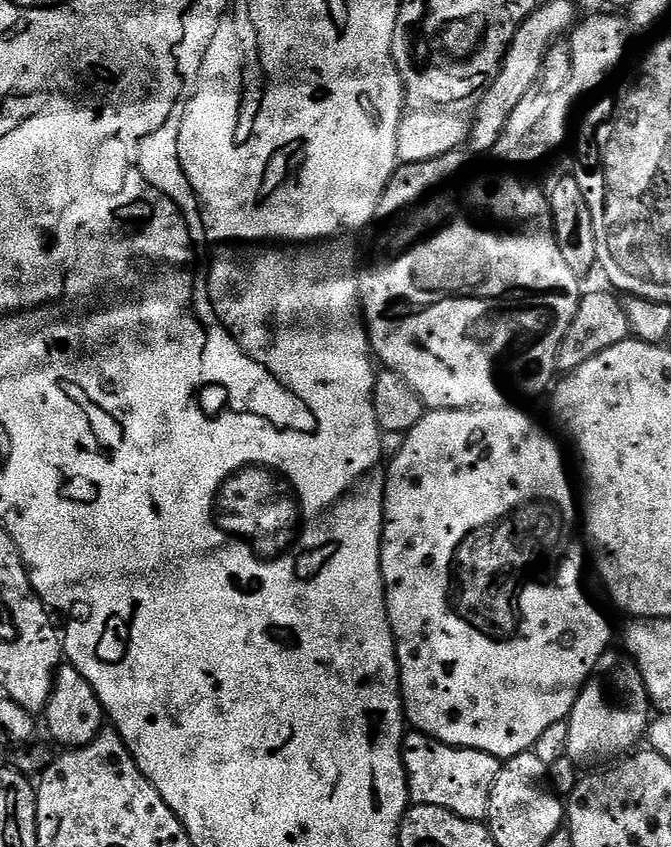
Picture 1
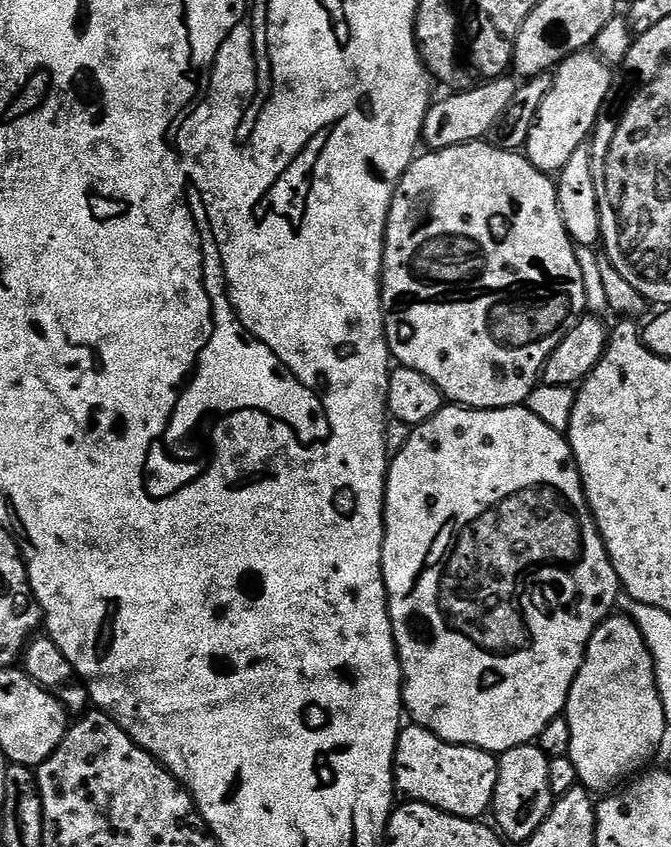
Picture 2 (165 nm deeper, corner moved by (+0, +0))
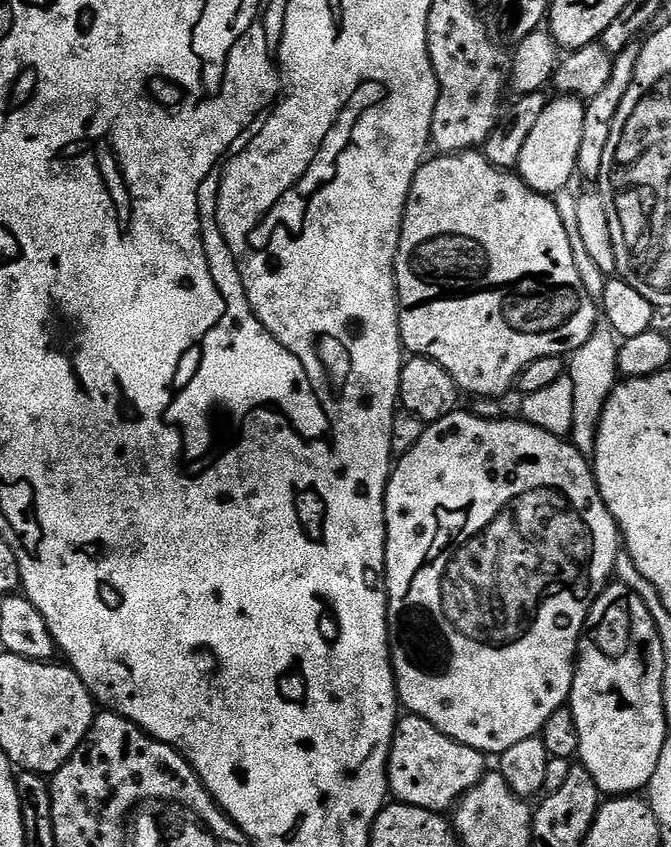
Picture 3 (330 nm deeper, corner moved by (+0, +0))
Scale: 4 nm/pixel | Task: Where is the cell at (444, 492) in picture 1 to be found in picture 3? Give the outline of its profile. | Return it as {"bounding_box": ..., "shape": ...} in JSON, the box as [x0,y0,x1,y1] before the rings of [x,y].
{"bounding_box":[384,410,622,754],"shape":[[[457,410],[442,418],[438,422],[425,427],[422,438],[418,438],[418,446],[410,450],[405,456],[395,461],[394,467],[388,478],[388,489],[384,495],[384,517],[386,518],[386,530],[388,541],[386,542],[386,566],[384,567],[384,583],[388,589],[388,647],[392,653],[392,670],[396,674],[396,691],[401,705],[404,704],[409,713],[420,716],[426,722],[430,722],[442,734],[470,746],[474,750],[485,754],[499,754],[510,750],[510,746],[518,746],[518,742],[526,742],[539,737],[542,726],[546,726],[546,718],[554,714],[554,710],[565,707],[569,703],[572,694],[572,683],[576,673],[576,658],[580,646],[580,638],[584,635],[584,623],[588,620],[588,612],[592,604],[600,596],[601,592],[608,587],[613,579],[615,559],[622,550],[622,537],[620,529],[616,526],[616,520],[610,514],[606,502],[596,485],[596,476],[592,473],[589,457],[579,452],[565,437],[555,436],[536,425],[532,425],[523,418],[516,420],[500,420],[501,418],[489,418],[477,416],[471,411]]]}

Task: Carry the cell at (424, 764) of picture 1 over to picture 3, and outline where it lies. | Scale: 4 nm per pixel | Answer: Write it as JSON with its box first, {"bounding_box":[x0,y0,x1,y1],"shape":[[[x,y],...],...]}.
{"bounding_box":[388,714,489,813],"shape":[[[404,714],[397,719],[392,748],[388,751],[388,791],[399,803],[425,808],[431,812],[447,813],[489,771],[485,753],[474,750],[435,728],[420,716]]]}

